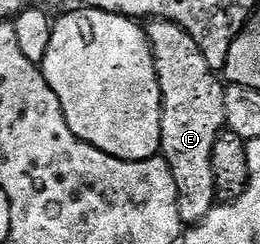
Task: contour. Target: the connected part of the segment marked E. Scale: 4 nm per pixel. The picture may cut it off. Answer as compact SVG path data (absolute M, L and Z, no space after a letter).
M152 20L149 25L147 25L146 31L154 54L158 86L162 94L162 138L160 139L159 155L163 156L165 162L170 166L170 174L174 174L174 186L178 186L178 214L186 226L191 226L202 222L202 218L206 218L210 214L210 210L216 207L218 203L216 187L214 186L214 162L212 159L214 158L214 144L218 142L221 132L225 131L226 128L226 94L224 93L226 84L210 66L210 62L206 62L206 54L202 54L202 50L198 50L198 42L194 42L194 38L190 38L190 34L186 34L186 30L182 30L182 26L178 26L169 20Z

